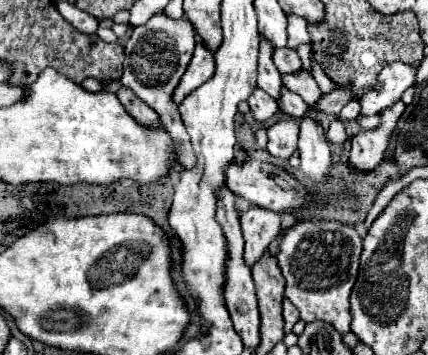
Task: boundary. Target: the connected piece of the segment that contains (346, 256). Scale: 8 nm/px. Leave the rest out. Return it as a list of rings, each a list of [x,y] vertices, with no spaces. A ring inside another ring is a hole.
[[[304,220],[284,232],[278,264],[286,278],[284,296],[298,308],[300,318],[310,324],[322,320],[340,334],[350,332],[350,292],[358,276],[362,238],[350,224]]]

